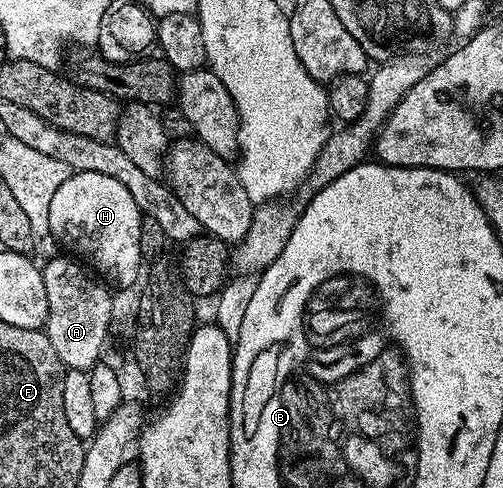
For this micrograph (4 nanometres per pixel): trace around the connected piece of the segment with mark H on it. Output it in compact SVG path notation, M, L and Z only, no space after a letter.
M91 171L70 174L68 181L56 189L52 205L48 205L48 229L52 239L71 247L75 251L71 252L79 260L85 261L103 280L111 284L136 282L138 270L144 267L140 253L142 217L142 210L136 201L132 201L132 193L128 193L120 181L104 177L104 173Z

